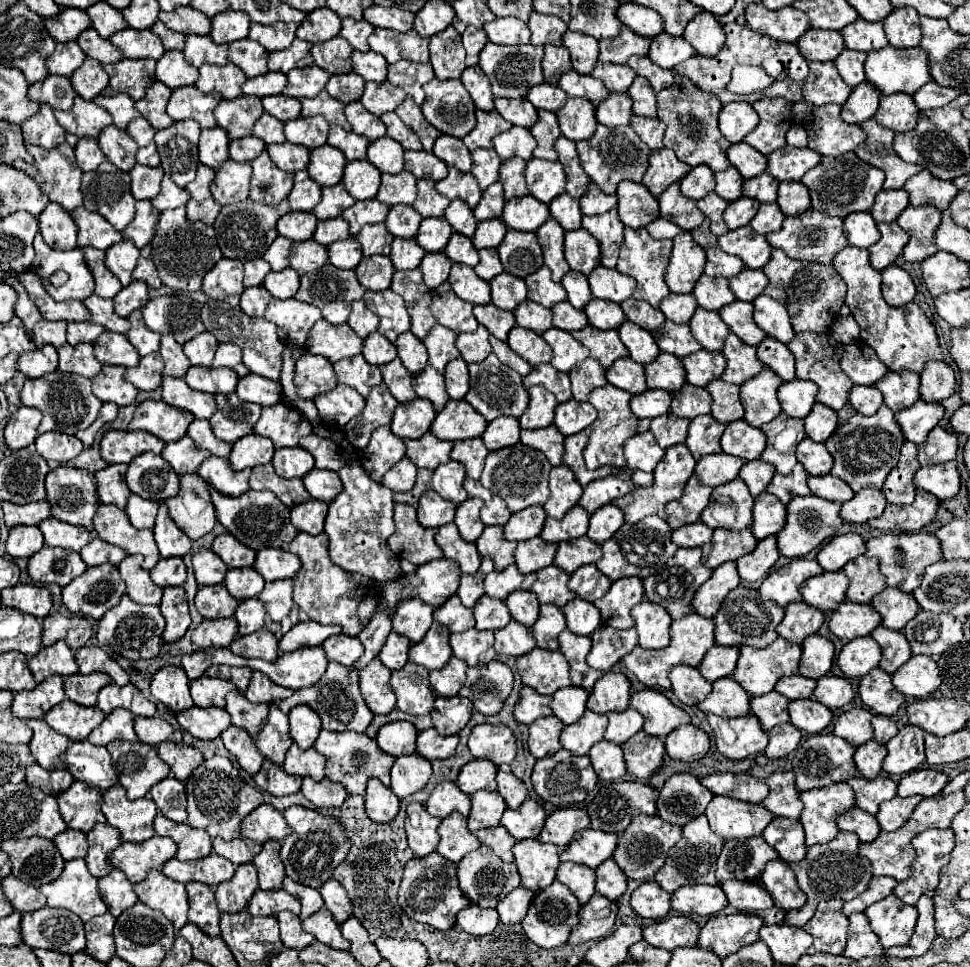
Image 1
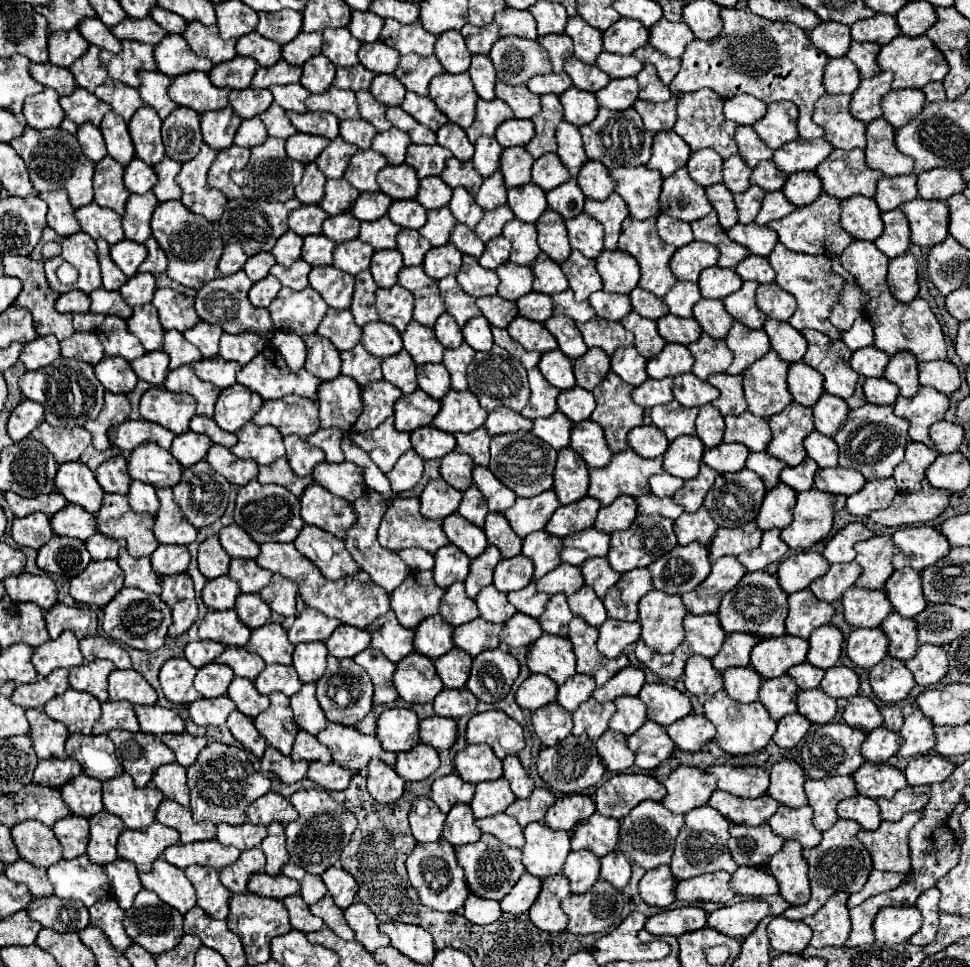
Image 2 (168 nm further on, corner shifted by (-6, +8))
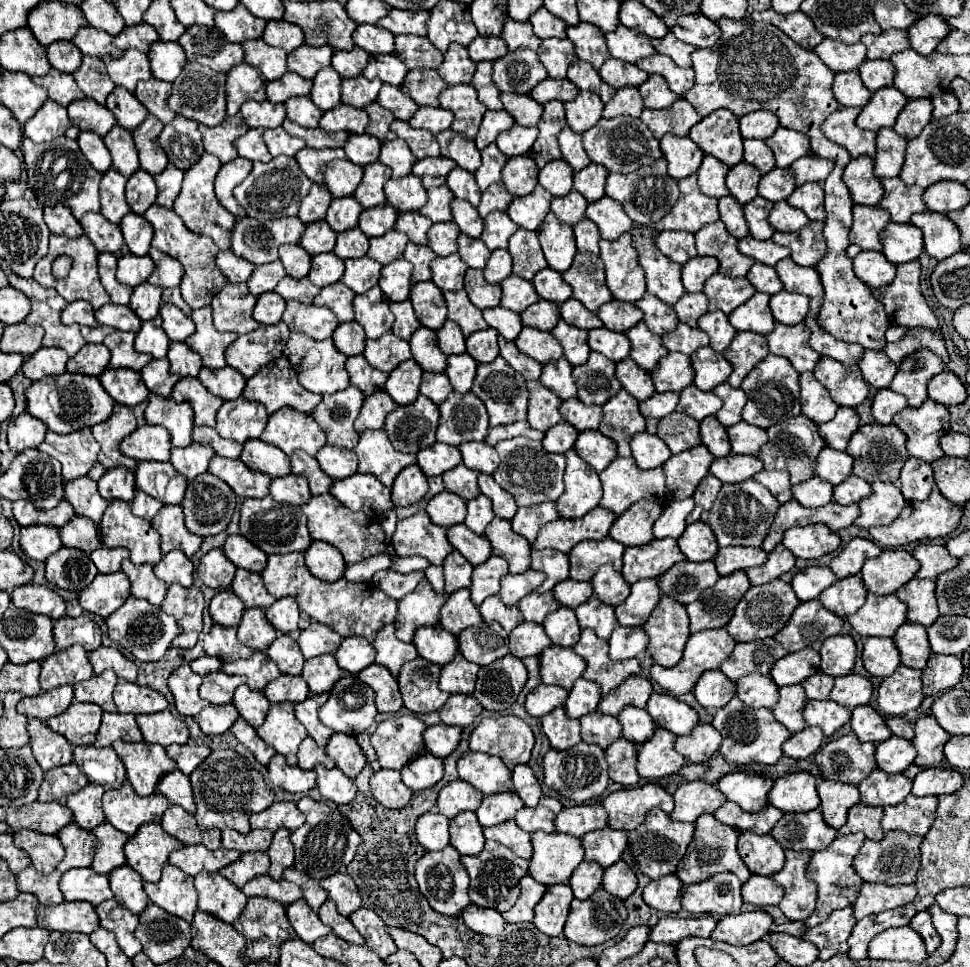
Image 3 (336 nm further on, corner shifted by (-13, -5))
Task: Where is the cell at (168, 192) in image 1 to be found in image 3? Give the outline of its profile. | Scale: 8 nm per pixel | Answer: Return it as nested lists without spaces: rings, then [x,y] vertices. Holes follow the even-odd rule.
[[[167,164],[167,168],[155,176],[157,182],[157,204],[171,208],[175,198],[179,196],[181,182],[183,182],[183,170],[175,168],[175,164]]]

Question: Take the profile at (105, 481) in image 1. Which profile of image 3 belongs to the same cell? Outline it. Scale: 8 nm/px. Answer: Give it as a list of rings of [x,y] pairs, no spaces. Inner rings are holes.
[[[111,468],[97,480],[97,490],[105,500],[131,502],[135,496],[135,476],[129,468]]]

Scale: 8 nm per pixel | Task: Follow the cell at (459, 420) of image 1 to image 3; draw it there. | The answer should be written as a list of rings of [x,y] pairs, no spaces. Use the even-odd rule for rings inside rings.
[[[453,392],[451,396],[447,396],[445,402],[439,404],[439,410],[441,410],[441,420],[437,428],[437,442],[459,446],[461,442],[467,442],[467,440],[485,440],[489,430],[489,418],[487,418],[485,404],[475,394]]]

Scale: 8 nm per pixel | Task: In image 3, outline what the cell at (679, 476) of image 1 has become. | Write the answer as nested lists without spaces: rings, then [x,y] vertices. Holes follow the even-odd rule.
[[[703,444],[691,450],[673,454],[661,466],[667,476],[667,484],[665,484],[667,496],[671,496],[673,500],[691,498],[699,482],[707,476],[711,462],[713,462],[713,456]]]

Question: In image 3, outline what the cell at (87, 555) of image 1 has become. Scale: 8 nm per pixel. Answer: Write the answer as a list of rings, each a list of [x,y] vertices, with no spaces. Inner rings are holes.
[[[99,548],[91,552],[91,560],[95,562],[97,570],[101,574],[111,574],[111,572],[119,572],[121,570],[121,562],[129,558],[127,548]]]

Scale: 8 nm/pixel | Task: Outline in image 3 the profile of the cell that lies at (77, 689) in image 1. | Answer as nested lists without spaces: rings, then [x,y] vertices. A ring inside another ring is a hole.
[[[105,670],[99,676],[91,676],[81,684],[75,684],[75,700],[77,702],[95,702],[107,712],[117,712],[113,702],[113,688],[117,684],[117,676],[113,670]]]

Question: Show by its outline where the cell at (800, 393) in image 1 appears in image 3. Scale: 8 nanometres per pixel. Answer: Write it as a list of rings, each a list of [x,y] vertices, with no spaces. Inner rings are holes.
[[[813,372],[801,374],[801,406],[803,406],[803,414],[817,424],[829,422],[839,408],[831,400],[827,388],[815,380]]]

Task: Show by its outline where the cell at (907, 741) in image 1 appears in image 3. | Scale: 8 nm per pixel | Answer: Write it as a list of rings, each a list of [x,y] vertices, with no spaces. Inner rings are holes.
[[[925,714],[915,722],[915,748],[917,748],[917,758],[915,764],[919,768],[927,768],[927,766],[939,766],[943,756],[943,746],[949,740],[949,734],[939,726],[939,722]]]

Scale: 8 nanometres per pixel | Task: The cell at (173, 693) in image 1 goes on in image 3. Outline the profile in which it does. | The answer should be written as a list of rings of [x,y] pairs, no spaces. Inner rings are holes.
[[[181,664],[169,676],[169,690],[175,696],[175,706],[183,716],[199,716],[207,702],[199,696],[201,676],[195,674],[189,664]]]

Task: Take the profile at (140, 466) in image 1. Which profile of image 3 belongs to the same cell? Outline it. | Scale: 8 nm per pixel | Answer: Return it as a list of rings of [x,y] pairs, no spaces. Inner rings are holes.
[[[139,462],[135,470],[137,488],[163,504],[181,504],[187,478],[181,476],[171,462]]]

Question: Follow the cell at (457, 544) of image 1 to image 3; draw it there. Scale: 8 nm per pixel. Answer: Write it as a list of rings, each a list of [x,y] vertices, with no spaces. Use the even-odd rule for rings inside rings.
[[[455,524],[447,530],[447,538],[473,566],[483,564],[491,556],[491,544],[485,536],[471,532],[465,524]]]

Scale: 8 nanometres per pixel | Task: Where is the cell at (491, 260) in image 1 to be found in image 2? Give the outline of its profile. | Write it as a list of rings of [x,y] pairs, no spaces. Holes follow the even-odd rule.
[[[496,237],[486,243],[486,251],[478,259],[484,269],[498,269],[508,261],[510,255],[510,241],[506,237]]]

